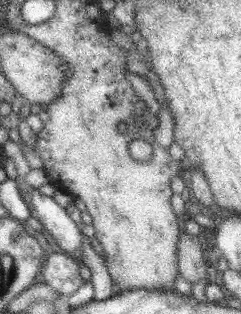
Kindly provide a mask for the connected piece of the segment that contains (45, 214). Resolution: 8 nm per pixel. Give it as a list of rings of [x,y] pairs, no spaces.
[[[33,188],[31,208],[33,208],[33,212],[37,212],[37,218],[43,228],[51,233],[55,242],[68,255],[76,252],[77,248],[82,248],[82,244],[85,242],[81,226],[71,220],[66,208],[59,206],[53,197],[47,197]]]

